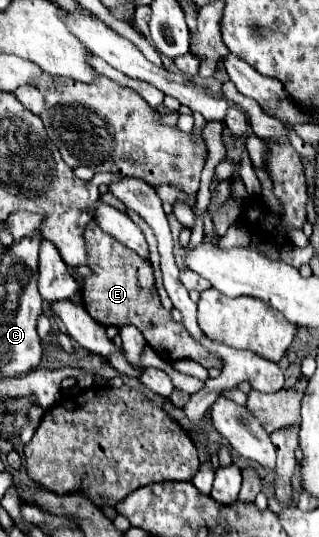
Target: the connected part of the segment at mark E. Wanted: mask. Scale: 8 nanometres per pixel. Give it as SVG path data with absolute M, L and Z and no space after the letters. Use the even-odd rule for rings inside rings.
M94 221L88 223L84 231L84 239L88 245L88 267L92 269L92 275L84 279L82 285L82 301L86 311L102 325L134 325L142 331L148 345L158 351L158 355L168 361L180 361L180 359L192 359L200 363L202 367L220 369L222 363L216 355L208 353L200 343L196 343L188 331L176 323L168 309L162 307L158 291L156 291L156 277L150 261L142 259L132 249L118 243L114 237L106 235Z

